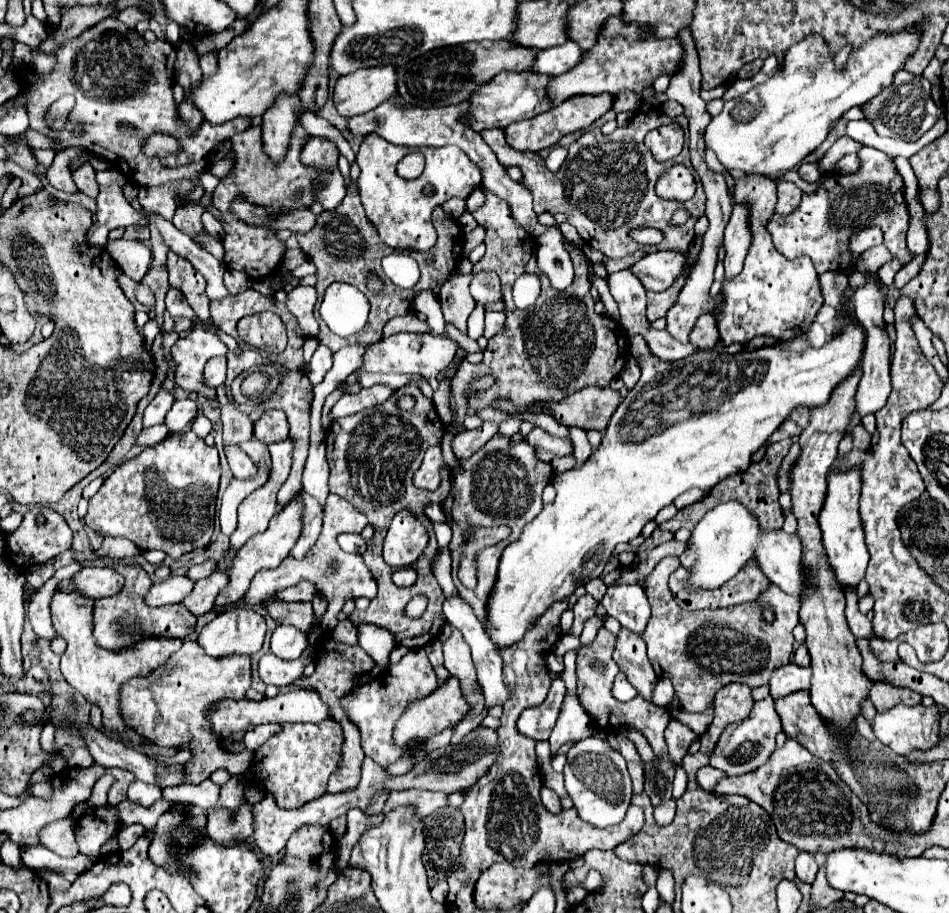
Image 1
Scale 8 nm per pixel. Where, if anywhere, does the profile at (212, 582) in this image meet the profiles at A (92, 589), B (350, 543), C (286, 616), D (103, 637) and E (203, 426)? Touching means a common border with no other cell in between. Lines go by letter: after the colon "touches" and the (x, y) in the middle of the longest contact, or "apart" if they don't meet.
A: apart
B: apart
C: apart
D: touches (188, 609)
E: apart

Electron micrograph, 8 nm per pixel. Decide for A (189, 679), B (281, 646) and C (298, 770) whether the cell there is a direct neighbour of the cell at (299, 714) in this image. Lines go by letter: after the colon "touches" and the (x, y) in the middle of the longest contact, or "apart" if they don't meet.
A: touches (213, 709)
B: apart
C: touches (305, 722)

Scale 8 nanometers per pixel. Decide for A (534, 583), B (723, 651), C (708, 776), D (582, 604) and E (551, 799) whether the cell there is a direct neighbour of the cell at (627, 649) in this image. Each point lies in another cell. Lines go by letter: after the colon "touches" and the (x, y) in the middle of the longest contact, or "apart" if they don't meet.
A: apart
B: touches (648, 656)
C: apart
D: apart
E: apart

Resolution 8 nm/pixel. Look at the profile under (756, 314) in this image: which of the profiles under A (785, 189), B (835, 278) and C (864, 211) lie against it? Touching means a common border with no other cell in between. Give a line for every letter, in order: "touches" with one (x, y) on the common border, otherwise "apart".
A: touches (776, 197)
B: touches (820, 289)
C: touches (781, 253)

